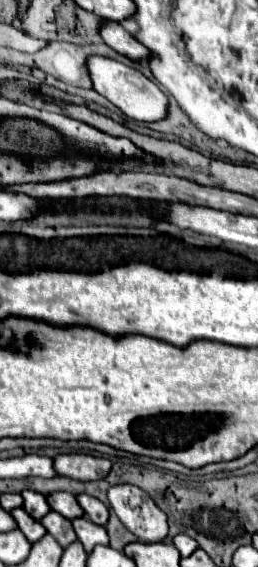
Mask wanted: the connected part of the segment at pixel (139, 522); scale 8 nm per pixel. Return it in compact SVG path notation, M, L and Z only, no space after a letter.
M115 485L107 493L121 523L143 543L159 543L169 535L167 515L135 485Z

